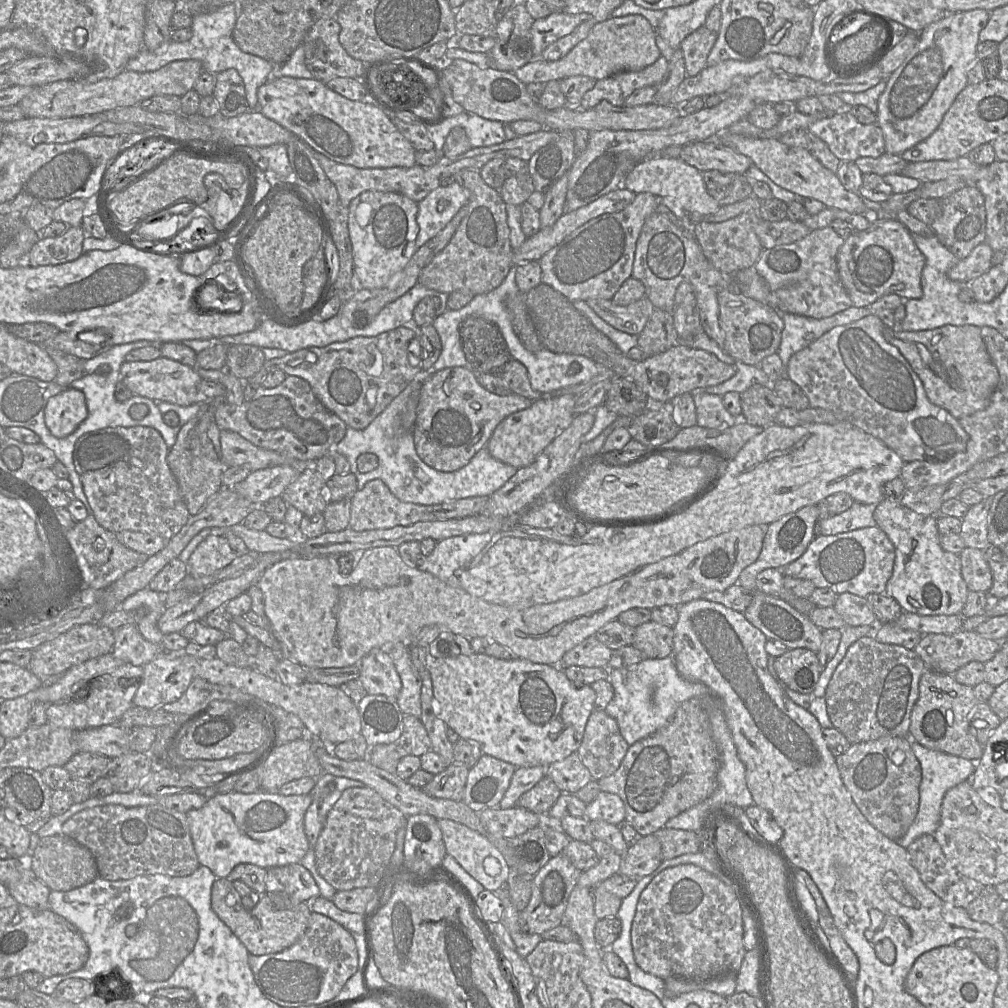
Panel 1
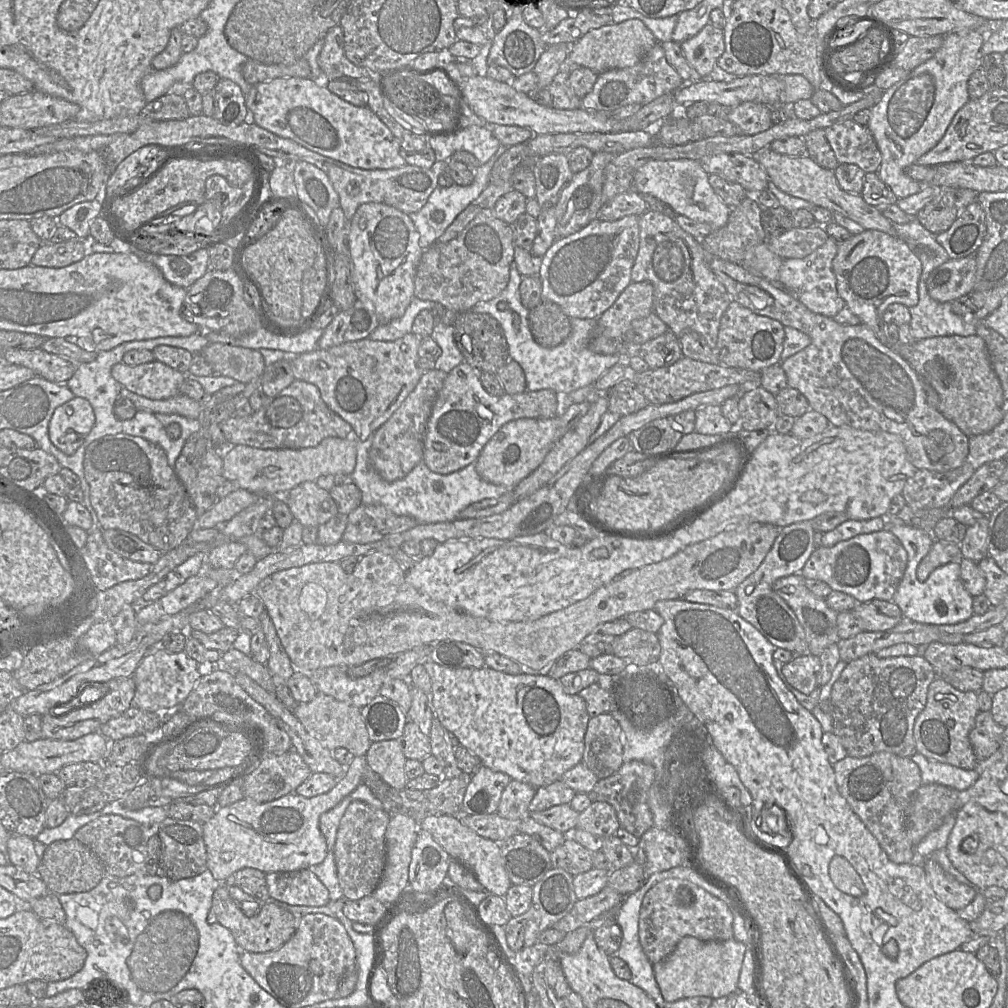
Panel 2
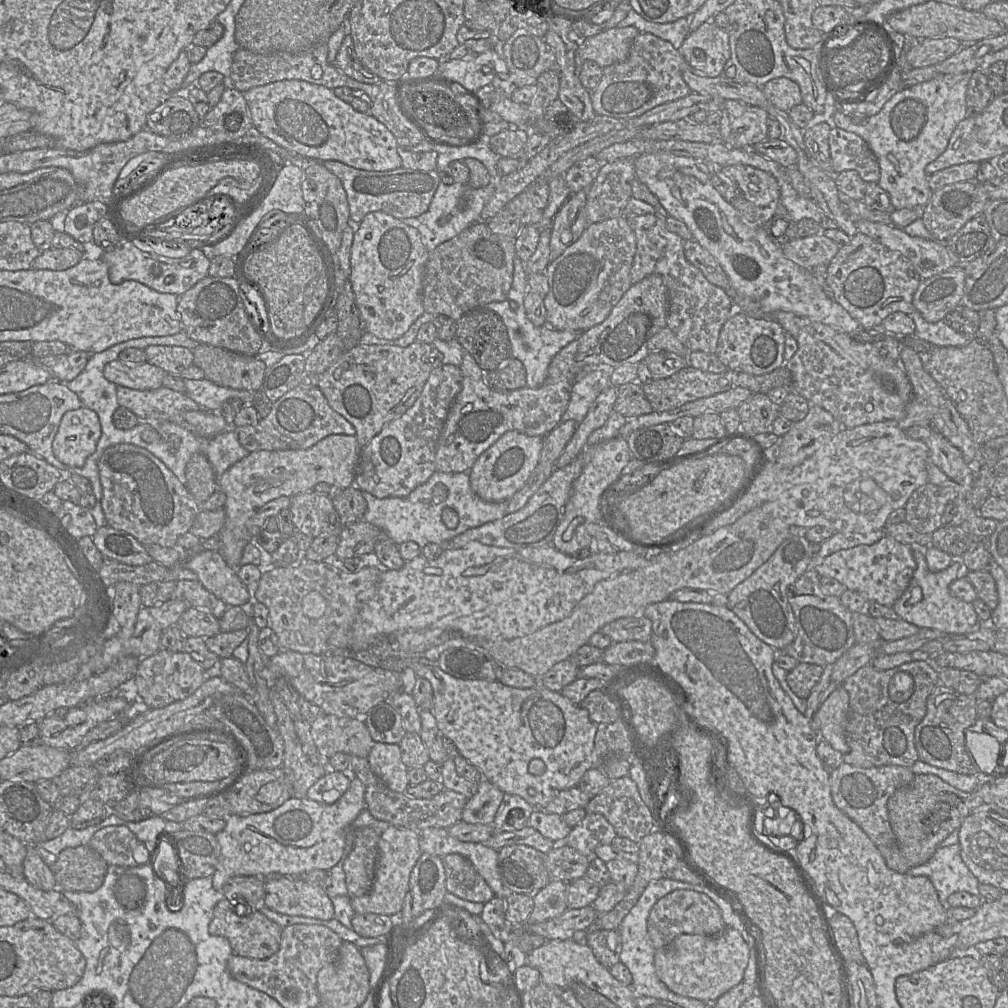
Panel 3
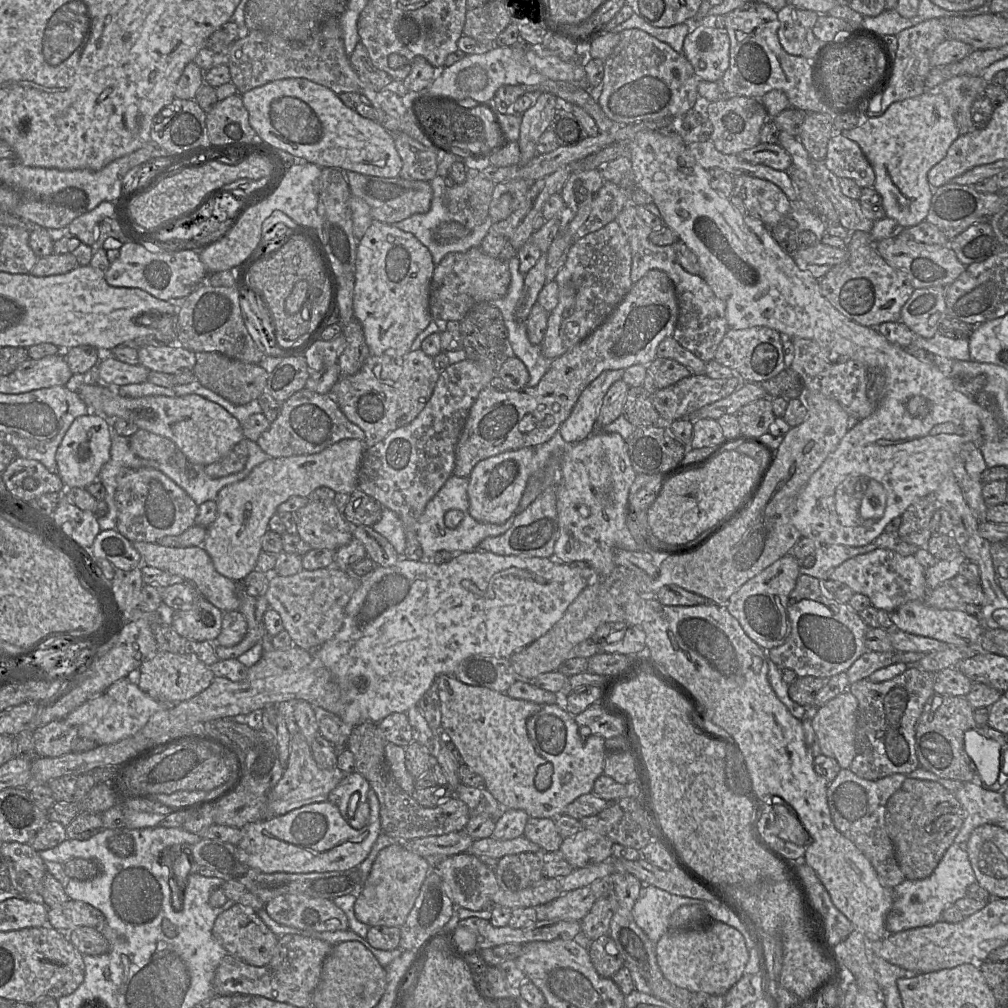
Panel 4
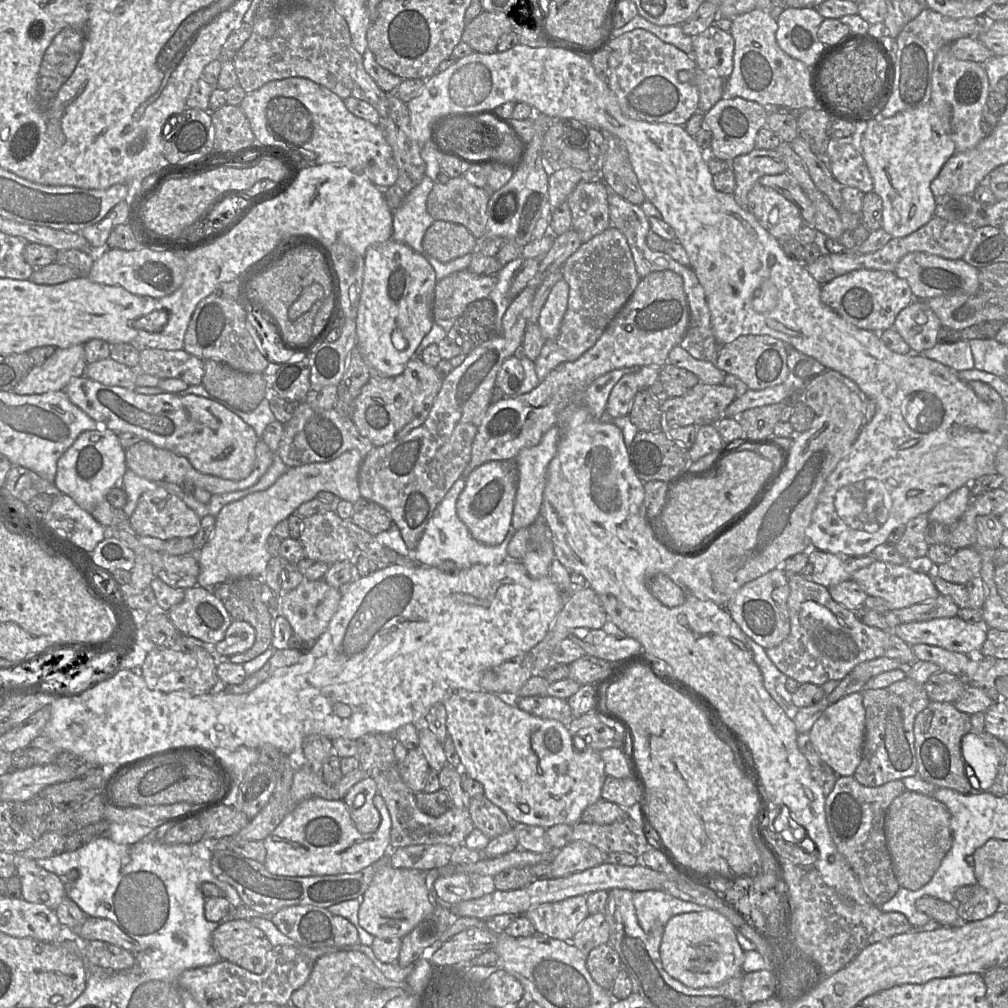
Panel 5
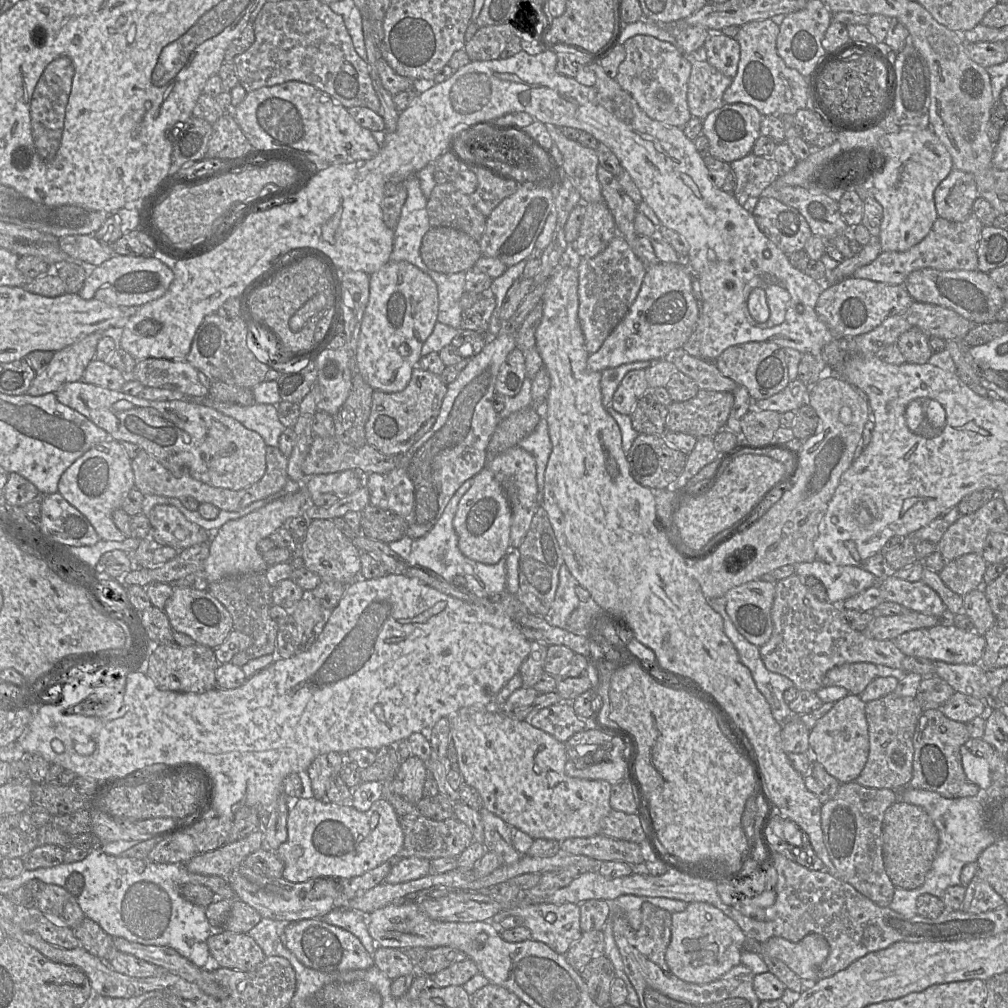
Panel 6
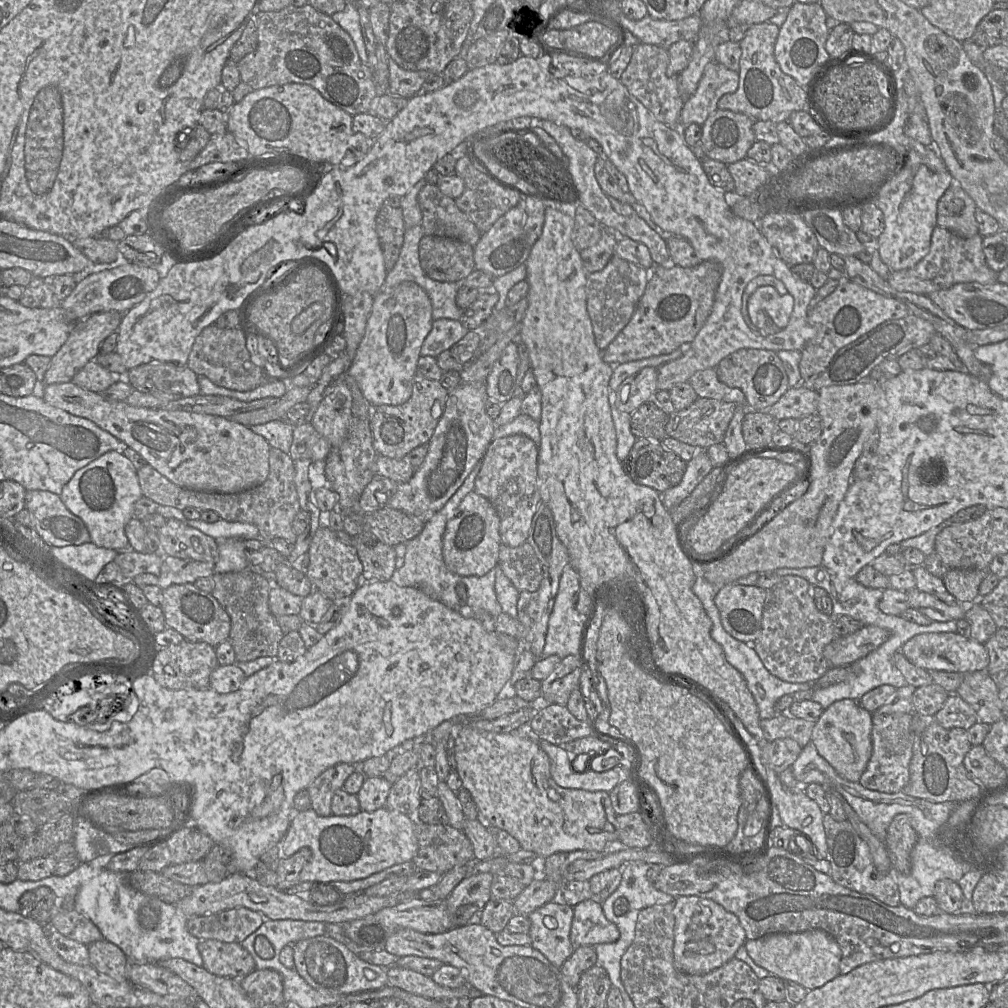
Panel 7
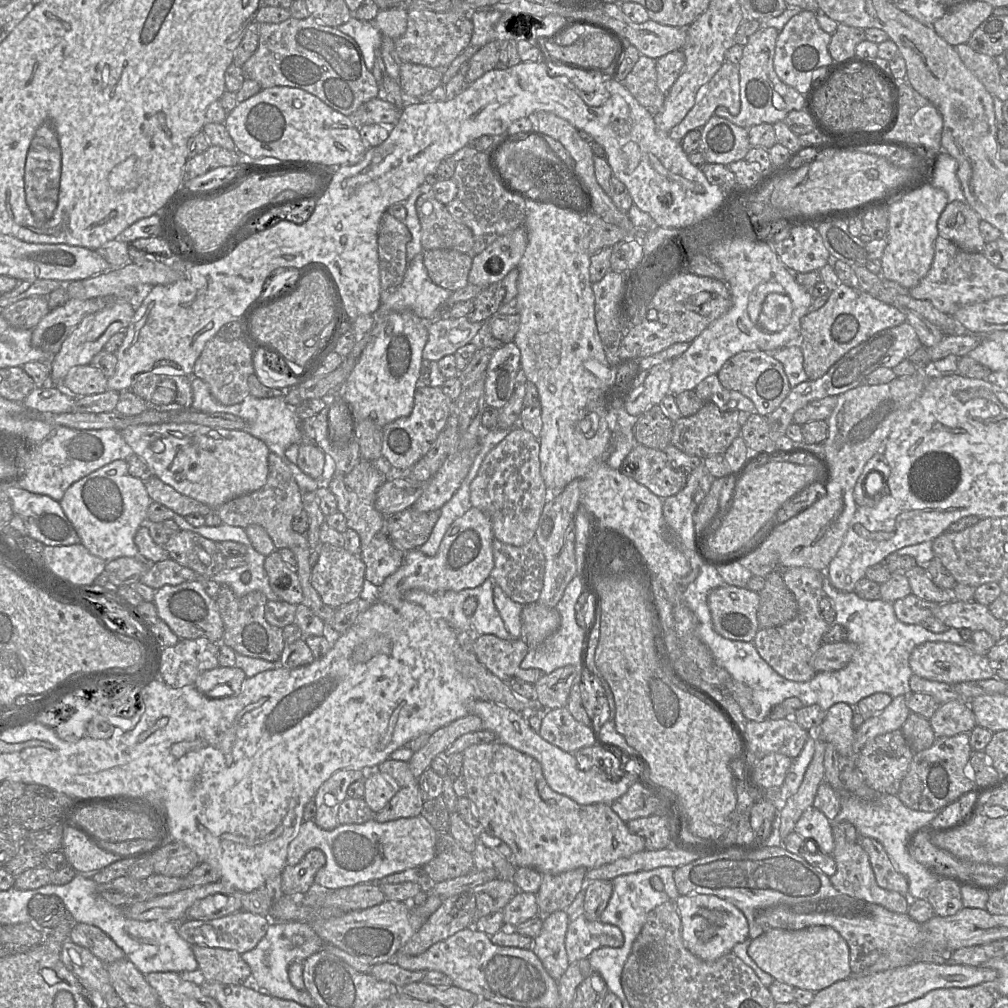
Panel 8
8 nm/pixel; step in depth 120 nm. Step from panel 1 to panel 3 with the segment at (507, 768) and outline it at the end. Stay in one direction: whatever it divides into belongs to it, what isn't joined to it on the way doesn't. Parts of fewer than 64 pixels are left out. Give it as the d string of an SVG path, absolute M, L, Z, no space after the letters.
M482 778L476 794L467 800L462 821L469 824L493 824L504 793L488 780Z

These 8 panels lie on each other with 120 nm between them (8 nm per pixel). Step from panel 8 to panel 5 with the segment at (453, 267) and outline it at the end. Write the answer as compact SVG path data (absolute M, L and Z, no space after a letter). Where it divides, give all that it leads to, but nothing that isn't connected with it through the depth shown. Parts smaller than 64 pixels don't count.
M438 220L426 230L422 246L430 256L447 263L475 252L479 243L463 225Z

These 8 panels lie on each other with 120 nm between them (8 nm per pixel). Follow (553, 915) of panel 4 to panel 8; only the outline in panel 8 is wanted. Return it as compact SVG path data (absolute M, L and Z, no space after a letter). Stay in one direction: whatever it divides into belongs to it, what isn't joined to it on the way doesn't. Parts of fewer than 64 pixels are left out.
M565 910L546 915L543 917L541 933L533 941L533 952L556 981L559 981L570 964L565 945L569 923Z

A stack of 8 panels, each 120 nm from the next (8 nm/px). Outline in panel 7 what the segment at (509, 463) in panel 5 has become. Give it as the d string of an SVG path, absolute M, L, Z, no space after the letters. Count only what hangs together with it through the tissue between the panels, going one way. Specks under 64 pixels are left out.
M474 490L468 493L447 523L443 537L443 557L446 567L463 577L483 576L499 564L502 545L500 519L493 505Z

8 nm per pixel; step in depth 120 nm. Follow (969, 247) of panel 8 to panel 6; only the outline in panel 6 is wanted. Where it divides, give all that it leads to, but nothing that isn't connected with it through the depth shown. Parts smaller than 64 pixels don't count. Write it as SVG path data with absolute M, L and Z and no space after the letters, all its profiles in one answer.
M953 168L934 191L938 217L963 222L973 213L973 204L978 197L973 174Z

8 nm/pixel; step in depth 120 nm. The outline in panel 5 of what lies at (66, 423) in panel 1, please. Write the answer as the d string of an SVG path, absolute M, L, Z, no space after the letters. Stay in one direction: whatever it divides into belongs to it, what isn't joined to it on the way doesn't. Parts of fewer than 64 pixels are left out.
M98 425L96 430L82 432L58 460L56 488L90 514L100 502L106 500L110 489L122 488L122 478L128 468L125 449L120 445L117 435Z

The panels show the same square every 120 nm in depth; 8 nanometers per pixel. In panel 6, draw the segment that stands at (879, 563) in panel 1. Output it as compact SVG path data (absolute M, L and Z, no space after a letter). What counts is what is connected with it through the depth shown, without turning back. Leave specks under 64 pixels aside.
M895 575L878 581L883 598L911 611L936 617L946 617L946 606L938 593L922 580L909 582Z

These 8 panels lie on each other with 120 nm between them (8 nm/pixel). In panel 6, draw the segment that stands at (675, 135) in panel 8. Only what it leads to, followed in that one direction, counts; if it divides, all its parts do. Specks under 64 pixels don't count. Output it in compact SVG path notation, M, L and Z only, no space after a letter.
M698 54L688 58L692 65L687 87L688 109L692 116L703 121L724 104L723 93L733 78L719 72Z

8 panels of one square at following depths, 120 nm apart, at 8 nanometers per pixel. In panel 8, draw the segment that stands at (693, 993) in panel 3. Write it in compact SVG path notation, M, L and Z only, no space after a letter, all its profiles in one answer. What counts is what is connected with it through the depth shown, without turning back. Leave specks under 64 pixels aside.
M680 895L676 899L681 920L681 937L684 946L704 961L715 961L732 951L733 947L748 939L748 922L745 915L730 902L713 895Z

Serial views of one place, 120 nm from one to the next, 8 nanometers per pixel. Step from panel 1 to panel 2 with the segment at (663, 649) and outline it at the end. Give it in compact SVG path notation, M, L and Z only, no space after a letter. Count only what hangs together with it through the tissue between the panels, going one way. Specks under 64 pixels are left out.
M631 628L621 636L616 636L613 654L629 664L645 666L659 662L661 645L657 633L639 628Z

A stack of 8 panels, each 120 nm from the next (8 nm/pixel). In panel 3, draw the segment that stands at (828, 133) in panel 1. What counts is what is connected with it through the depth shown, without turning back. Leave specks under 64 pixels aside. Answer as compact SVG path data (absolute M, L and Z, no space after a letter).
M832 127L829 132L831 173L855 170L867 182L878 183L880 166L877 157L859 135Z

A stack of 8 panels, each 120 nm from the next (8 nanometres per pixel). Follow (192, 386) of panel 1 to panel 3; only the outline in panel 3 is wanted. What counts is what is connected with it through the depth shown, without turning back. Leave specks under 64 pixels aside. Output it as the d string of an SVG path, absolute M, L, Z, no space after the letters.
M117 359L104 367L104 377L117 386L134 390L155 390L162 386L165 371L160 367L144 362L127 364Z

